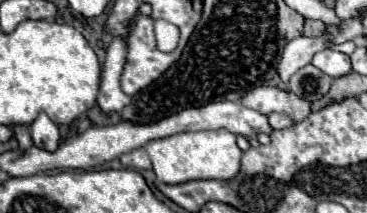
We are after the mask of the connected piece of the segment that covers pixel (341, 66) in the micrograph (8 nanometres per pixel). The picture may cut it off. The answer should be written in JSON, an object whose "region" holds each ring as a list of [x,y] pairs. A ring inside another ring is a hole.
{"region":[[[327,48],[325,52],[317,52],[313,56],[311,64],[315,64],[315,68],[323,70],[331,78],[337,78],[337,76],[343,76],[343,74],[349,74],[351,72],[349,56],[337,52],[333,48]]]}

